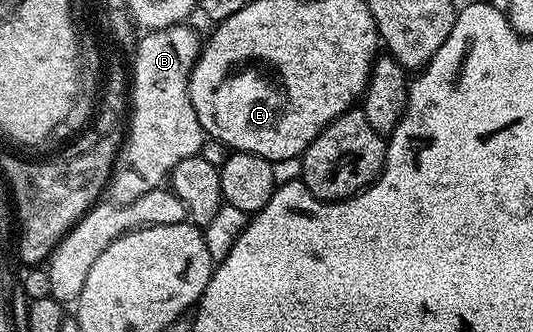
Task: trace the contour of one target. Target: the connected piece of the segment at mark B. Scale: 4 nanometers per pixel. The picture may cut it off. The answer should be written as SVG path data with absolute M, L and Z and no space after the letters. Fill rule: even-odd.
M182 23L166 29L146 32L136 43L131 53L131 116L127 121L127 136L121 144L113 164L113 174L109 176L107 197L114 205L133 203L147 191L162 188L167 178L183 159L191 159L200 154L206 141L205 132L191 107L189 94L189 72L201 54L202 38L192 29L192 24Z

